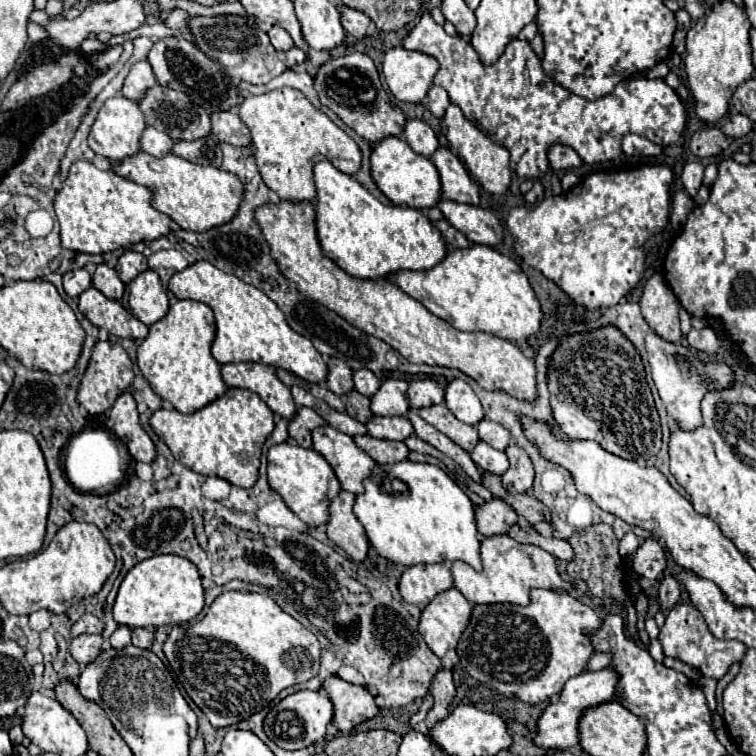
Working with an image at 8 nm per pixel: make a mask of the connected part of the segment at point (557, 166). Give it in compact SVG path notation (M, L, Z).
M564 144L552 146L548 152L548 160L554 170L572 170L572 168L578 168L584 164L584 160L578 156L578 152Z

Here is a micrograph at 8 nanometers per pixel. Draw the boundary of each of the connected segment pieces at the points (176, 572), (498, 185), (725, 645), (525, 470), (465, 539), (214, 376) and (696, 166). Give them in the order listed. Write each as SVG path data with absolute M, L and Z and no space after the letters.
M152 556L138 562L122 580L114 600L112 616L128 628L182 624L198 616L204 608L204 588L196 566L182 556Z
M450 104L450 108L446 110L446 116L442 120L442 132L450 142L450 150L462 158L462 162L466 164L470 176L480 182L480 186L490 192L490 194L502 194L508 190L510 180L512 180L512 172L510 172L510 164L508 164L508 150L504 150L504 146L498 146L496 142L492 142L480 128L476 128L472 122L468 122L462 116L462 110L454 104Z
M676 604L668 612L666 622L660 628L658 640L660 640L666 656L678 658L678 660L698 668L702 672L702 676L716 678L716 680L720 680L734 662L742 662L742 658L748 650L740 640L718 640L718 638L714 638L706 626L702 614L692 604Z
M510 442L504 452L510 462L510 468L502 474L504 488L512 494L528 492L534 482L534 468L528 454L524 454L524 450L520 450L520 446L514 442Z
M402 460L394 464L376 464L370 476L364 478L362 484L364 484L364 492L358 494L354 500L354 514L364 526L370 544L376 548L376 552L382 558L404 566L412 566L420 562L450 564L454 560L462 560L468 562L474 570L480 570L482 566L480 534L476 530L474 504L440 466L410 462L410 460Z
M178 300L170 306L166 316L148 330L148 336L138 346L138 368L162 400L168 400L178 412L192 414L224 394L226 384L220 376L220 364L210 354L216 322L206 304Z
M690 162L684 166L682 184L690 198L694 198L698 194L698 188L702 186L702 176L704 176L704 166L700 162Z

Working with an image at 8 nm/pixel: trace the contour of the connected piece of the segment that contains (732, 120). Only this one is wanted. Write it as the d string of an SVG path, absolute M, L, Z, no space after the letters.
M730 114L726 120L724 120L724 126L722 130L732 136L732 138L742 138L746 136L750 130L752 130L752 120L746 118L744 114Z

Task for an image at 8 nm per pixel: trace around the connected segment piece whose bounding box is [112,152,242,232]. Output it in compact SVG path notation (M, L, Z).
M138 152L134 156L126 156L120 162L112 164L112 170L126 180L152 188L152 206L158 212L166 214L184 230L204 232L210 230L212 226L230 222L240 206L242 186L234 174L228 174L214 166L200 166L188 162L176 154L166 154L162 158L156 158L146 152Z

